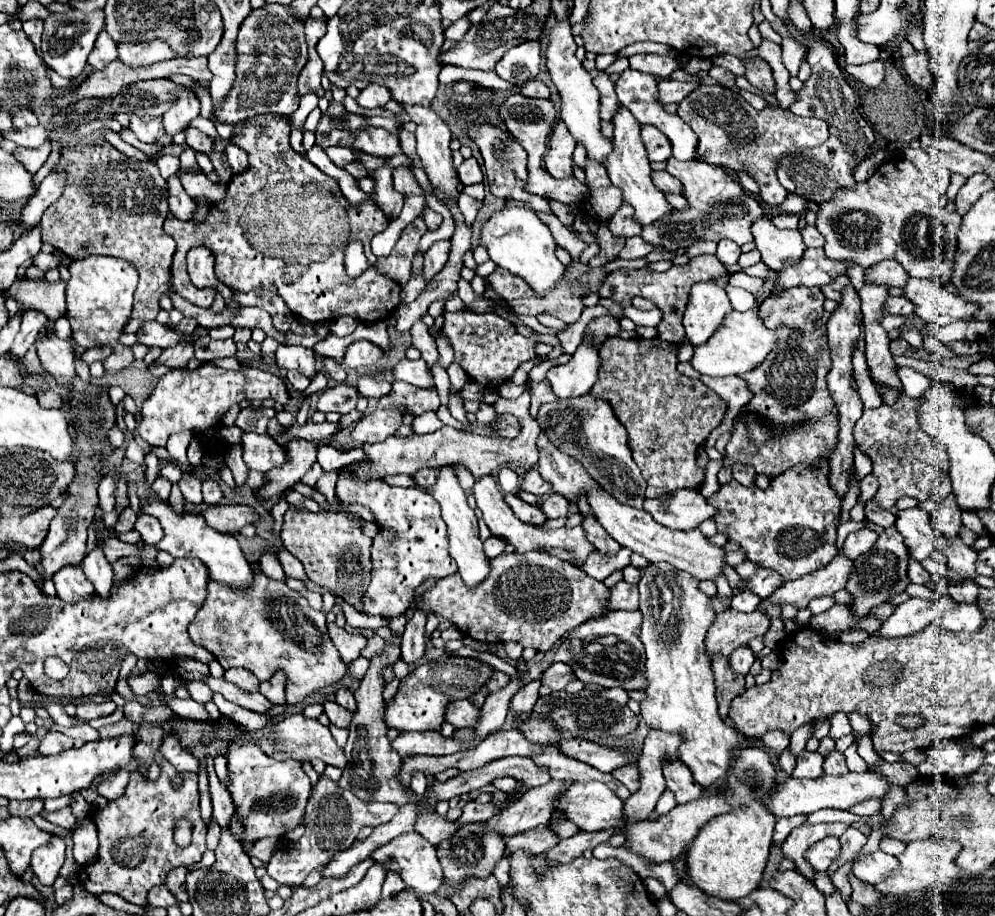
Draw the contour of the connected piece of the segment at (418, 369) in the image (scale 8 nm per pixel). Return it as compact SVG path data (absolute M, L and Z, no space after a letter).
M418 359L418 361L400 361L396 367L394 367L394 379L400 379L400 381L406 381L406 383L412 383L416 387L432 387L434 385L434 379L432 379L432 373L426 365L424 359Z

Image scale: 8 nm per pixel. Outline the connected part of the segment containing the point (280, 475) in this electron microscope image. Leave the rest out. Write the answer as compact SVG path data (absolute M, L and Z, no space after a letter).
M328 437L324 441L292 441L292 445L288 445L288 457L286 463L268 471L268 485L262 487L258 491L260 497L274 497L280 491L286 491L288 487L292 487L294 483L300 481L300 477L312 467L312 463L316 461L316 453L318 453L318 445L328 445L334 439Z

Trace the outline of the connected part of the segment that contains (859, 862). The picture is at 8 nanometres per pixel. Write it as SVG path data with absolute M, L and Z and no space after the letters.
M876 851L866 857L856 857L852 861L852 873L864 881L874 885L876 881L882 881L892 869L896 869L896 857L886 855L882 851Z

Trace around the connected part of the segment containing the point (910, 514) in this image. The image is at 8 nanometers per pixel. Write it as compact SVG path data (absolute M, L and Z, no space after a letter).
M918 507L904 509L896 513L896 529L902 533L910 557L922 561L932 555L936 529L930 521L930 515Z

